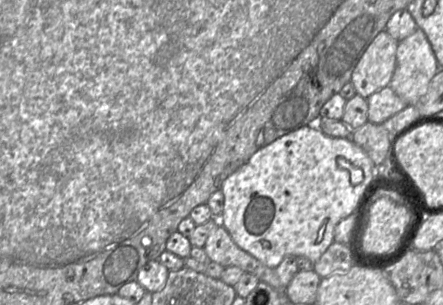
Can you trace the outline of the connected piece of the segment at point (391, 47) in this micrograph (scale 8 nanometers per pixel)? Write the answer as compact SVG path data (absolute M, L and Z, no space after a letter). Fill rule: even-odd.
M387 31L380 32L367 47L351 77L358 95L367 99L389 86L396 65L399 42Z

